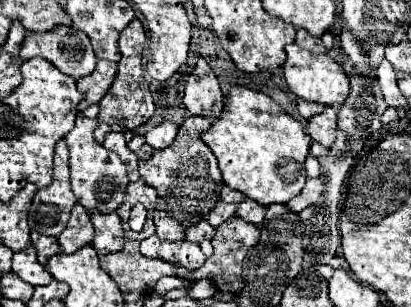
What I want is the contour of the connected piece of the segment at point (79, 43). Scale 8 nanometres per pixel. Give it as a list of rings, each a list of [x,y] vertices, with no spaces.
[[[56,26],[44,34],[30,32],[22,42],[20,58],[30,60],[34,56],[52,62],[60,72],[72,78],[88,76],[96,66],[90,38],[70,26]]]

